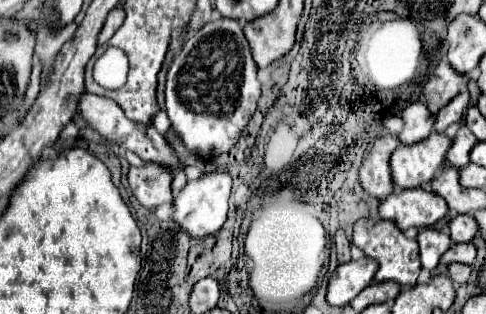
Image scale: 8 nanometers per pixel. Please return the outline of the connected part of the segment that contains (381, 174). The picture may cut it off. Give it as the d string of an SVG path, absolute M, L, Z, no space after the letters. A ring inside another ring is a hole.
M384 136L376 140L358 170L360 186L378 200L384 200L394 190L388 160L390 160L390 154L396 150L396 146L398 146L396 136Z

